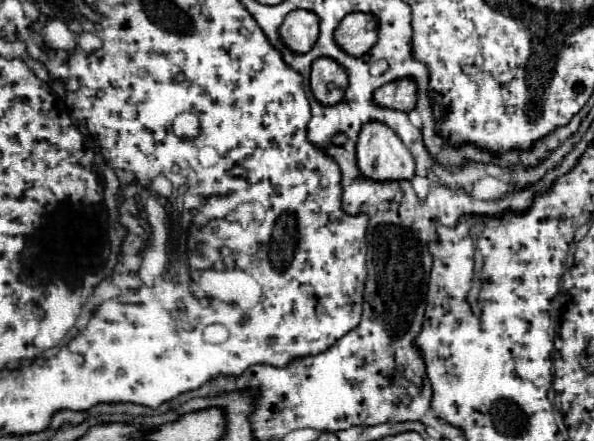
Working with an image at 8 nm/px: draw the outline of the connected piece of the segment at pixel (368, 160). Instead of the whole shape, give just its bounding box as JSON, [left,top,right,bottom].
[357,123,415,181]

